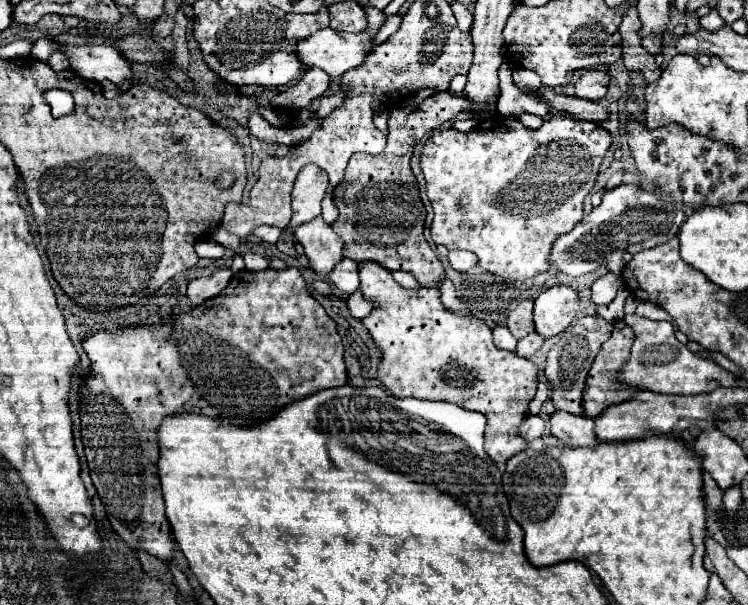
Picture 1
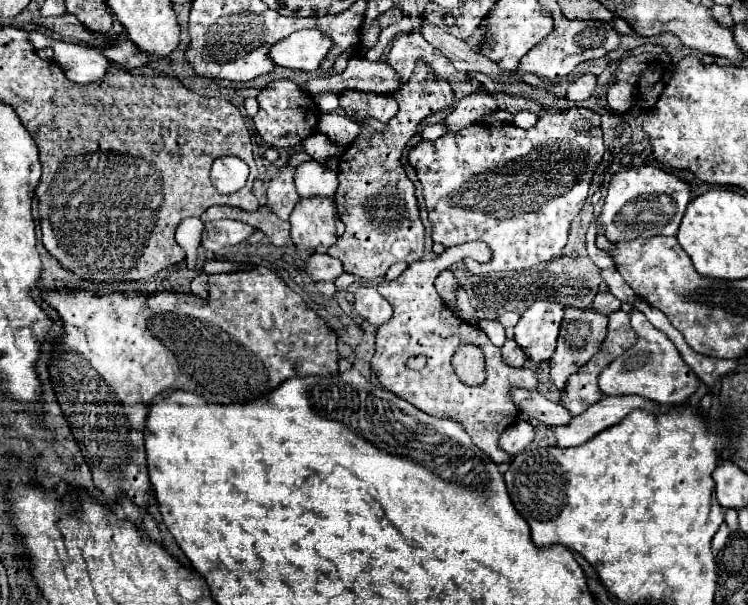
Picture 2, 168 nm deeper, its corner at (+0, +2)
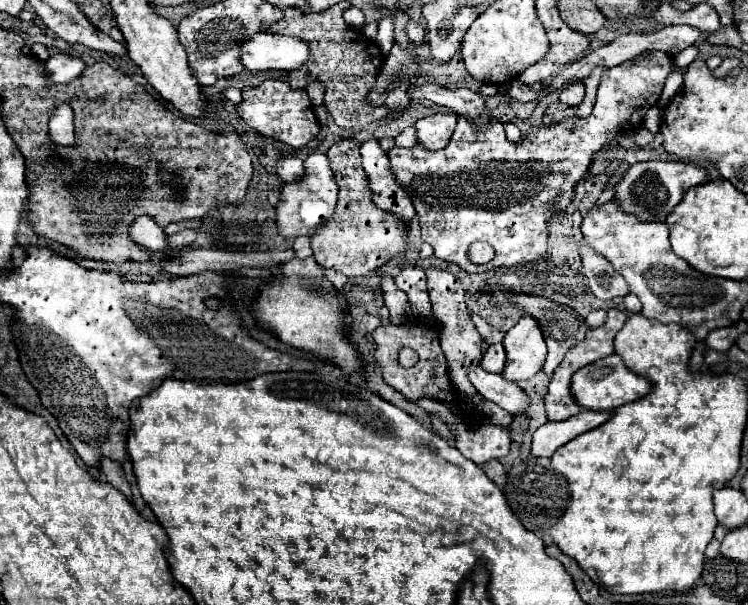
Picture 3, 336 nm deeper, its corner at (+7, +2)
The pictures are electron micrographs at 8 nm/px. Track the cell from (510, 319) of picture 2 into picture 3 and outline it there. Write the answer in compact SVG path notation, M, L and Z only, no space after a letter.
M471 315L471 319L473 319L473 323L475 323L475 327L477 327L477 331L481 333L481 339L485 341L485 343L497 343L497 341L503 341L503 333L501 331L497 331L497 329L493 329L487 321L483 321L479 315Z

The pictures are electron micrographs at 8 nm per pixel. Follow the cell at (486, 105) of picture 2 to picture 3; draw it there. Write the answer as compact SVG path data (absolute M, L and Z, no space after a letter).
M431 115L425 119L419 119L415 123L417 131L417 143L429 151L443 149L457 125L457 115Z

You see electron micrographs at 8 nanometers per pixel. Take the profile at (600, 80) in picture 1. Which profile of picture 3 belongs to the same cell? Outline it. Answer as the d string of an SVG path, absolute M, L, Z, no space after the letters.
M569 83L569 85L561 91L559 101L561 101L563 105L575 107L575 105L579 105L579 103L583 101L583 97L585 97L585 85L583 85L583 83Z

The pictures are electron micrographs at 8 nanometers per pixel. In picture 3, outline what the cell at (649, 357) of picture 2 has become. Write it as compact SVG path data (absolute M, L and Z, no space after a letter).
M609 355L609 357L597 359L597 361L581 367L581 369L577 369L577 373L573 373L571 393L573 393L573 399L577 401L579 407L589 409L589 411L609 411L611 413L613 409L617 409L625 403L637 401L643 395L647 395L651 391L649 385L651 383L645 377L639 377L633 371L629 371L623 365L621 357Z

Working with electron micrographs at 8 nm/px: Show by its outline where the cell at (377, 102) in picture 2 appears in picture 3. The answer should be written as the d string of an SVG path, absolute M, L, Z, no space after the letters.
M341 1L325 9L325 13L301 13L301 9L285 9L281 21L263 25L265 33L269 31L273 35L301 37L301 41L309 43L309 61L305 61L301 69L289 71L287 81L293 89L305 89L309 81L321 81L325 85L323 105L341 129L367 125L389 115L385 107L371 107L365 101L365 95L373 87L375 77L381 69L383 53L375 42L366 39L361 31L349 27L343 21L343 11L347 5L347 1Z

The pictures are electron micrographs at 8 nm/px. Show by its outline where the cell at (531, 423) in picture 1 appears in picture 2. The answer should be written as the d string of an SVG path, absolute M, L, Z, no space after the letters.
M518 419L514 425L510 425L500 435L500 447L514 457L514 455L526 451L526 447L532 443L534 435L536 435L536 427L524 419Z

